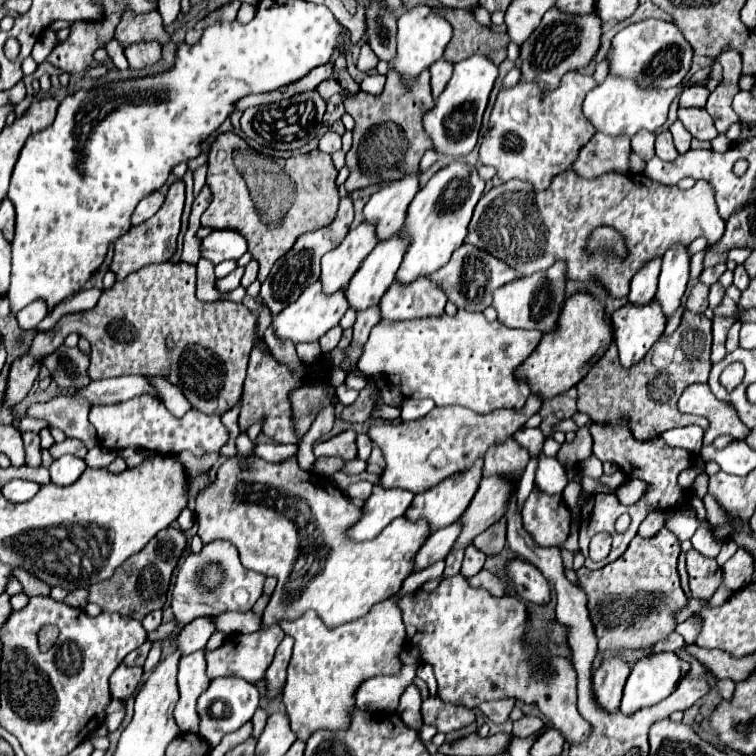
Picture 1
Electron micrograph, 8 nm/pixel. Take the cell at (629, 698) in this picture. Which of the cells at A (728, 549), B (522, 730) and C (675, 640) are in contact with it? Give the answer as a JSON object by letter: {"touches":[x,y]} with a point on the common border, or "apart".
{"A":"apart","B":"apart","C":{"touches":[664,651]}}

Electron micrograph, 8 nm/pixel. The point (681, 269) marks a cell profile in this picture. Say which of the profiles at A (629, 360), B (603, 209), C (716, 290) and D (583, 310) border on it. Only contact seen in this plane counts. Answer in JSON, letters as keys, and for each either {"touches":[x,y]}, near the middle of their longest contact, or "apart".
{"A":{"touches":[661,308]},"B":{"touches":[674,245]},"C":"apart","D":"apart"}

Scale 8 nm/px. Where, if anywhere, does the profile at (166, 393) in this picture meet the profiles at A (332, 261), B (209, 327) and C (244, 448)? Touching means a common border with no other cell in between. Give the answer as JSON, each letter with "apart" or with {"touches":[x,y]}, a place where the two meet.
{"A":"apart","B":{"touches":[175,385]},"C":"apart"}

